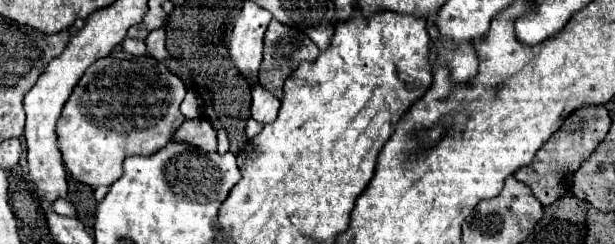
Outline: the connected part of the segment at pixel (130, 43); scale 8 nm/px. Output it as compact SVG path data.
M126 37L124 43L122 43L122 47L124 47L124 51L128 51L128 53L132 53L132 55L146 55L146 43L144 43L144 41Z

